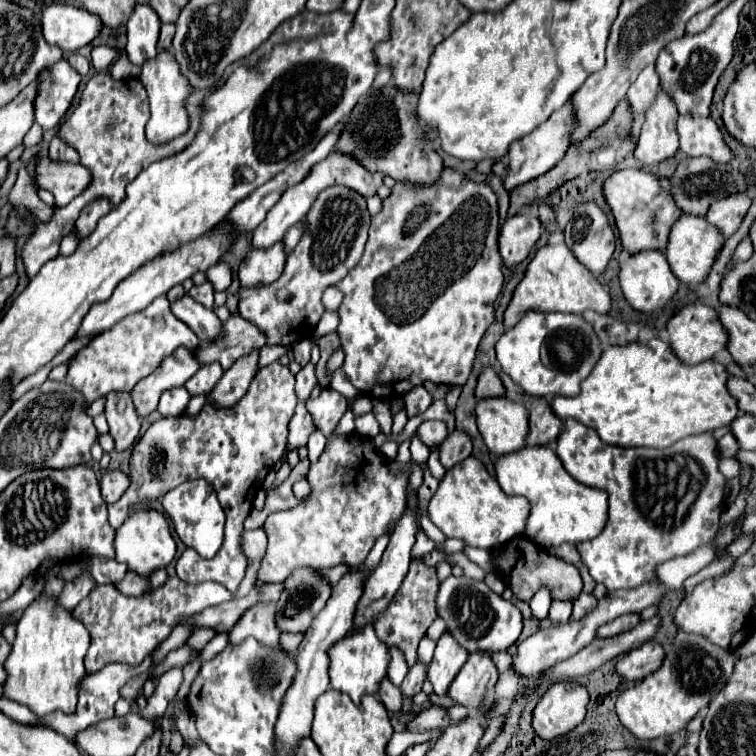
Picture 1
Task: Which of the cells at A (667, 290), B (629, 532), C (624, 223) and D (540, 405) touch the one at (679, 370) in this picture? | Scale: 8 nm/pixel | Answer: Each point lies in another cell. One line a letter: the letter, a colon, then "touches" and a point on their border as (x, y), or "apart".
A: apart
B: touches (632, 446)
C: apart
D: touches (553, 411)

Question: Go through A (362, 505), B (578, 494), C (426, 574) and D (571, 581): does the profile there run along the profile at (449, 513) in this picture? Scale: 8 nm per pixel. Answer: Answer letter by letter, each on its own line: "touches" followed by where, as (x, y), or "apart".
A: apart
B: touches (512, 497)
C: apart
D: touches (507, 541)

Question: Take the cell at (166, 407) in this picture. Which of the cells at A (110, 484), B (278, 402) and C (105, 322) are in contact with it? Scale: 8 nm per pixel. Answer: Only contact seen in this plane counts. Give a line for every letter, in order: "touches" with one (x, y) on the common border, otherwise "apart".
A: apart
B: touches (173, 416)
C: apart

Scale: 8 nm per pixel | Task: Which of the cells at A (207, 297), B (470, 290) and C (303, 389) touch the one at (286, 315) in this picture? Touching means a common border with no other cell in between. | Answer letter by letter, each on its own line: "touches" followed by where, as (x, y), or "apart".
A: apart
B: touches (362, 252)
C: apart

